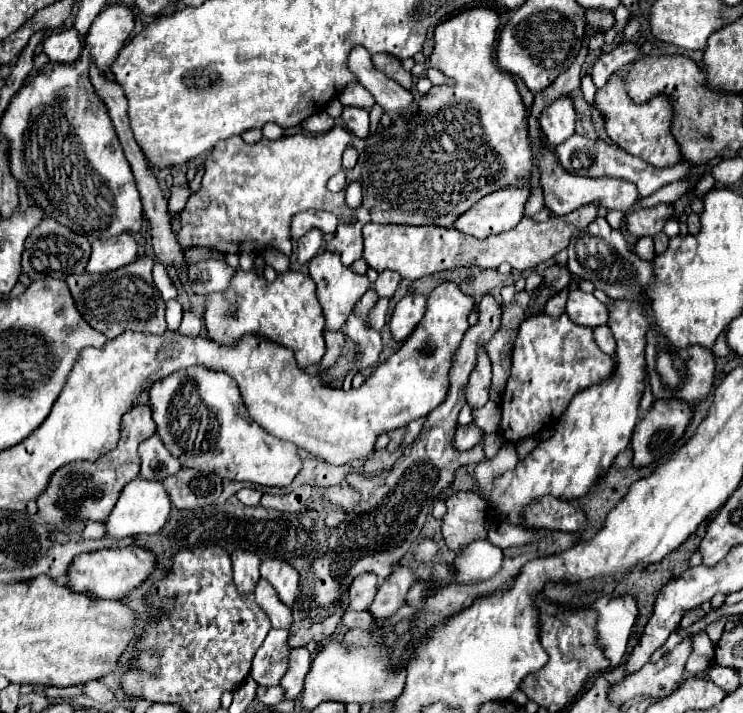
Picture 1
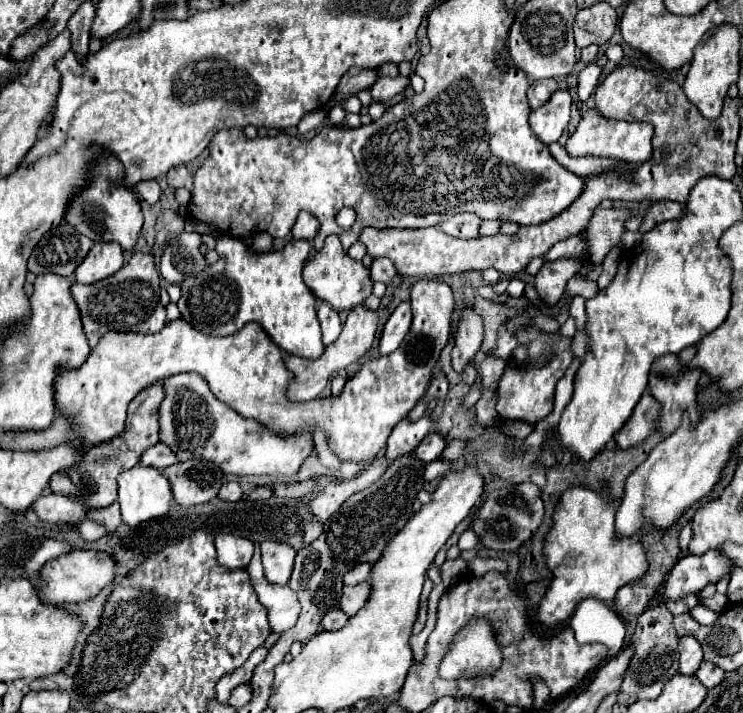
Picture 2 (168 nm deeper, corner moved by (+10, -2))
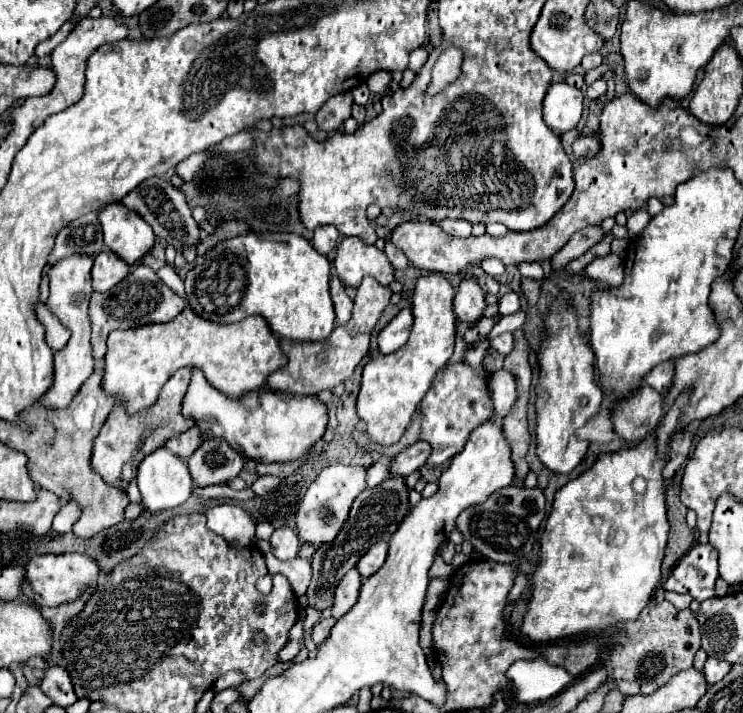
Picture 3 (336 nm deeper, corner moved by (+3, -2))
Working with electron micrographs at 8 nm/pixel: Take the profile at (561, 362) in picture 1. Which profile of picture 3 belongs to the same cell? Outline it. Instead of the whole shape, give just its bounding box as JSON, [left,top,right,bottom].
[488,370,518,416]

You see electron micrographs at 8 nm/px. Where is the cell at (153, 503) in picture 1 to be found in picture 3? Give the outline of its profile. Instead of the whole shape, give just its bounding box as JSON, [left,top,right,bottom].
[136,448,194,514]

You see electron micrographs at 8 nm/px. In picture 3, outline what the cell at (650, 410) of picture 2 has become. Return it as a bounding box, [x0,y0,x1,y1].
[612,384,662,442]

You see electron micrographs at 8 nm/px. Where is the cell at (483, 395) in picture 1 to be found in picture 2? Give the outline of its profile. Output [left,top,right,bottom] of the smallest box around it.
[451,308,483,372]

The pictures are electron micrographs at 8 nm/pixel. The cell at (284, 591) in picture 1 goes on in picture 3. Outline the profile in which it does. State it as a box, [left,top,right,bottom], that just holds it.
[270,526,300,560]

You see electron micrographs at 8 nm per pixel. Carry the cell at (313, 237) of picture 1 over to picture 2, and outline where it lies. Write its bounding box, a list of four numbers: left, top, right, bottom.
[179,238,325,358]

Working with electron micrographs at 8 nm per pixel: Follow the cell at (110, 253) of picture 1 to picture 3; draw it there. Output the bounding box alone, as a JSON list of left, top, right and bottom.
[92,250,130,292]

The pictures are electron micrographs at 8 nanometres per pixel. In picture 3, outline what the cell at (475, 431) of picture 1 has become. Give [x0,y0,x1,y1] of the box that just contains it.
[390,440,432,476]

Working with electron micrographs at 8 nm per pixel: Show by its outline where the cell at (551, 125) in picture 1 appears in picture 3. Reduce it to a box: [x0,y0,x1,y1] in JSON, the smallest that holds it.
[542,82,582,134]

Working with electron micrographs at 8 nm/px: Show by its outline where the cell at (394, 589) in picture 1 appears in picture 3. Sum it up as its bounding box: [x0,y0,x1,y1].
[332,572,360,620]

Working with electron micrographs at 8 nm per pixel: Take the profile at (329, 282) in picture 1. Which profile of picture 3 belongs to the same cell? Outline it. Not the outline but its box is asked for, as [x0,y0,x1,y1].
[332,236,394,288]

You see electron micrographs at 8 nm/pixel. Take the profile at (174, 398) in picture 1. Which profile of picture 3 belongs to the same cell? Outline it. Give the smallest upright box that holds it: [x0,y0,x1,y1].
[182,368,328,462]

